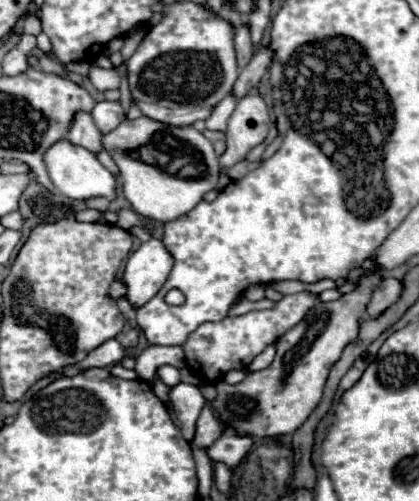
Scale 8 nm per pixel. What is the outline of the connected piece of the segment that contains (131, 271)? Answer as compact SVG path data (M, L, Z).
M157 238L143 242L127 260L123 280L127 284L129 302L139 308L151 300L173 268L173 256Z

